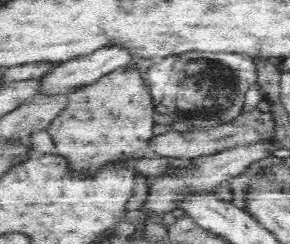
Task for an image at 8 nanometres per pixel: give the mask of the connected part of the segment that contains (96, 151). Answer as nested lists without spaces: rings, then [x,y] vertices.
[[[112,71],[103,77],[99,77],[95,83],[77,88],[69,96],[66,109],[53,118],[53,121],[49,123],[45,130],[57,147],[57,155],[67,159],[71,175],[93,177],[107,165],[127,165],[123,161],[135,159],[133,163],[136,163],[137,160],[143,160],[143,157],[149,159],[152,155],[150,145],[152,139],[156,136],[153,133],[156,125],[153,114],[156,111],[153,111],[155,106],[151,103],[149,91],[145,89],[145,83],[143,83],[143,79],[137,71]]]

